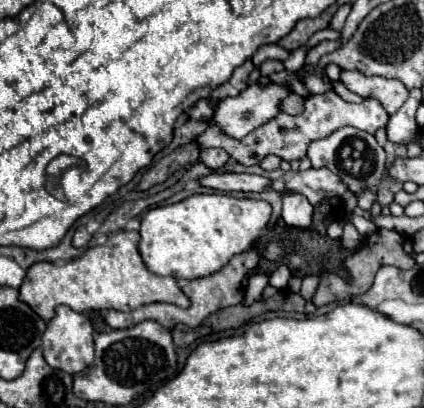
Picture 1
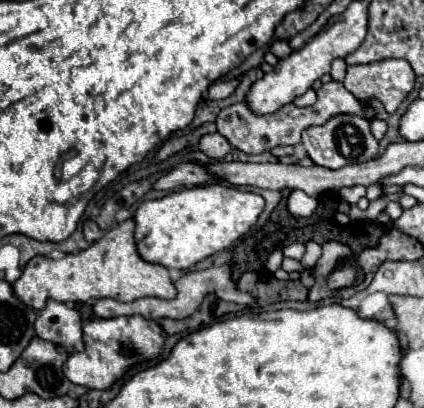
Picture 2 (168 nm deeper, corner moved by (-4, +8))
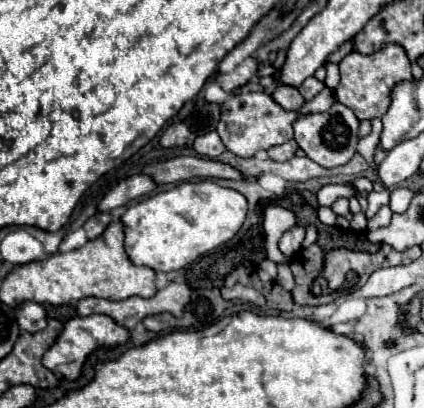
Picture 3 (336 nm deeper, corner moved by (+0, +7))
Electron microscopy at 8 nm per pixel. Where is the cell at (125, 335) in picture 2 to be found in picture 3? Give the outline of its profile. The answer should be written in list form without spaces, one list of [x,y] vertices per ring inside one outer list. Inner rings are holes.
[[[89,315],[89,317],[74,316],[63,324],[61,333],[57,335],[57,341],[45,351],[43,355],[43,365],[53,371],[59,373],[67,379],[77,379],[81,373],[81,365],[85,363],[87,355],[91,351],[95,351],[97,347],[109,347],[109,345],[121,345],[129,339],[129,331],[125,327],[119,327],[111,317],[105,315]]]

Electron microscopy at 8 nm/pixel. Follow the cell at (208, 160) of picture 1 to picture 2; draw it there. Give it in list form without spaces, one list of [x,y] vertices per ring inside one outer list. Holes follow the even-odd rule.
[[[207,134],[199,142],[199,150],[203,150],[211,160],[223,160],[231,152],[231,144],[221,134]]]

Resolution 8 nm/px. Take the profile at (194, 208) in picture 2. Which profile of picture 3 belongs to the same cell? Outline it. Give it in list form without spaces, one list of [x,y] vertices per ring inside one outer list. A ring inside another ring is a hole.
[[[185,181],[175,185],[173,189],[159,191],[139,203],[133,203],[121,215],[123,231],[125,231],[125,251],[135,265],[151,267],[153,271],[177,271],[191,265],[199,255],[217,249],[221,243],[235,237],[241,229],[247,215],[247,199],[227,187],[221,187],[213,181]]]

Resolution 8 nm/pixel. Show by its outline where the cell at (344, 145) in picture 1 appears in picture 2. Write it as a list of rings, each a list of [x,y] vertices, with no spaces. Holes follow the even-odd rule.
[[[339,114],[331,118],[323,126],[311,126],[303,132],[303,146],[309,154],[309,158],[325,168],[341,168],[345,164],[359,164],[373,160],[379,152],[379,142],[369,130],[369,122],[361,116],[351,114]]]

